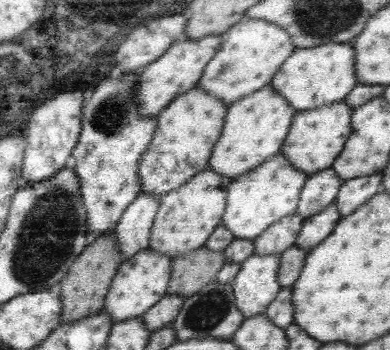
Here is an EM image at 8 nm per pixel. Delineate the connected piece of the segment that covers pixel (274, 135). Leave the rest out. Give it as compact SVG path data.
M270 85L235 101L227 108L222 134L214 145L208 167L231 181L254 170L268 158L280 153L295 114L286 100L274 92Z

